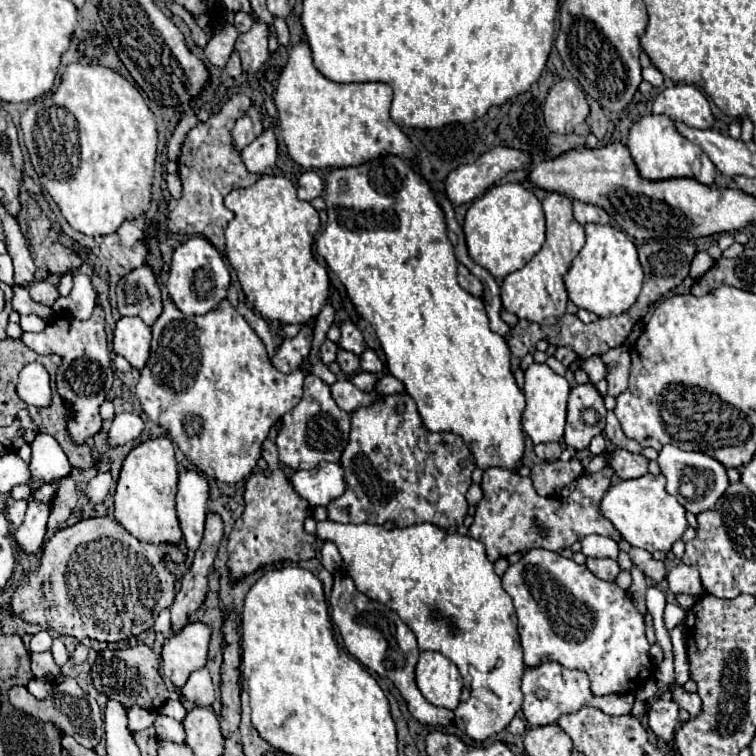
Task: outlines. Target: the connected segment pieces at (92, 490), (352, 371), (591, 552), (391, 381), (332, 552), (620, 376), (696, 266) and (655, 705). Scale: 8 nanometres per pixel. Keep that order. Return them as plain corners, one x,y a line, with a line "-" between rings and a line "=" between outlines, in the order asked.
98,473
94,479
90,479
88,487
86,487
86,497
92,503
104,503
108,491
112,485
112,477
110,473
=
338,349
338,365
340,365
340,369
346,373
346,375
356,375
356,373
360,373
360,359
354,355
354,353
350,353
350,351
344,351
344,349
=
588,535
582,541
582,553
586,557
608,557
608,559
616,559
618,557
618,543
614,543
610,537
602,537
602,535
=
386,375
384,379
380,379
380,381
376,383
376,389
378,389
378,391
382,391
384,395
402,393
402,391
404,391
404,383
402,383
402,381
398,381
398,379
396,379
396,377
392,377
392,375
=
326,541
324,547
322,547
322,565
330,571
330,573
336,573
342,565
340,561
340,551
336,549
336,545
332,545
332,541
=
626,345
614,347
602,355
602,361
608,365
608,395
618,397
622,391
628,389
630,377
630,351
=
706,251
696,253
696,257
694,257
692,265
690,265
690,277
692,277
692,279
702,277
702,275
712,267
712,265
714,265
714,259
712,259
=
656,699
648,709
648,727
658,735
672,735
678,723
678,705
672,699

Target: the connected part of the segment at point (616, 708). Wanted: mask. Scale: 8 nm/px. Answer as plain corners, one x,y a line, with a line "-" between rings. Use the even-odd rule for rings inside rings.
554,661
542,663
536,669
526,669
526,673
522,677
522,693
524,693
524,703
522,703
524,717
534,727
552,725
562,715
576,713
584,705
596,707
612,716
626,715
626,713
630,713
632,703
634,703
634,695
632,693
628,693
628,695
594,697
590,693
590,681
588,681
584,671
570,671
570,669
566,669
566,667
562,667
560,663
554,663

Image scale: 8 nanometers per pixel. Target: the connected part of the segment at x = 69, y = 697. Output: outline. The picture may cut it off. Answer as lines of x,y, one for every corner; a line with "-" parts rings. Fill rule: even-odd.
62,677
60,681
54,681
52,693
44,701
38,701
34,695
30,695
26,691
26,687
12,687
10,689
10,703
14,707
34,715
36,719
42,719
46,723
54,723
62,733
74,737
82,747
96,749
96,745
104,737
104,719
102,719
102,711
100,711
98,703
94,699
90,699
90,695
84,693
82,687
72,677

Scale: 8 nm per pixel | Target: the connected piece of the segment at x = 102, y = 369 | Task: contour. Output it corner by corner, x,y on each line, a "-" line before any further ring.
96,305
88,321
56,317
46,325
42,333
22,333
22,341
36,353
58,353
62,357
62,365
58,367
58,375
56,375
56,385
58,385
58,393
74,411
74,417
68,421
68,431
72,435
72,441
80,445
88,437
96,435
102,429
102,419
98,409
106,399
114,381
108,341
104,333
102,307

